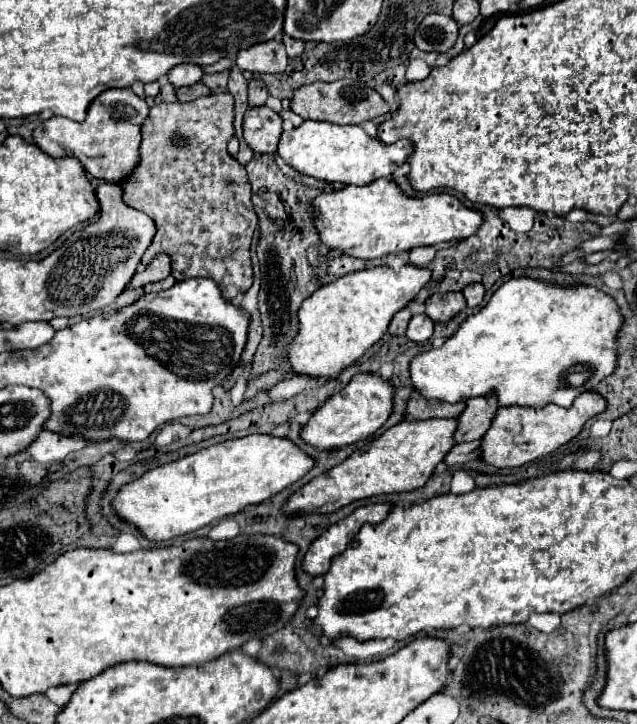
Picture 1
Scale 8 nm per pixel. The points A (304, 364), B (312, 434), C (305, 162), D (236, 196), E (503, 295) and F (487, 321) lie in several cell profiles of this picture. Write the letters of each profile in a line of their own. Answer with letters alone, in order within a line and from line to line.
A
B
C
D
E F

